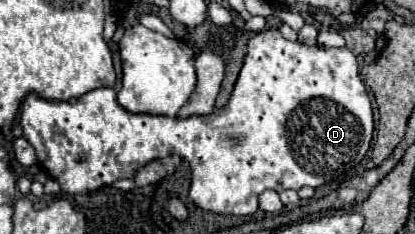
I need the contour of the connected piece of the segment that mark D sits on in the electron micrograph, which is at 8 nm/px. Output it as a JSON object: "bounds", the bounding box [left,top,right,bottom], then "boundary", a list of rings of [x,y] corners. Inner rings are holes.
{"bounds":[20,29,374,215],"boundary":[[[266,29],[248,41],[248,53],[228,105],[214,109],[210,115],[186,119],[134,115],[118,105],[114,87],[100,87],[82,95],[76,103],[48,101],[30,93],[22,103],[20,125],[24,139],[36,151],[38,163],[68,195],[90,193],[118,179],[130,179],[154,159],[180,155],[192,169],[188,197],[196,207],[222,215],[252,215],[258,209],[258,195],[266,189],[282,193],[286,189],[298,191],[304,185],[320,187],[354,169],[370,147],[374,119],[352,51],[302,45],[300,41],[284,39],[278,29]]]}

